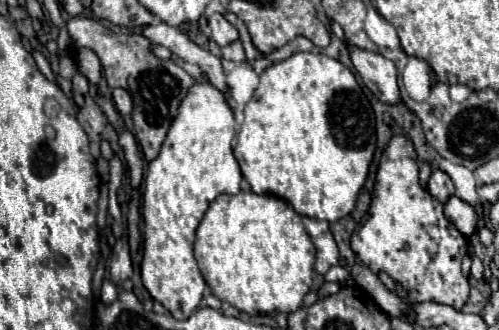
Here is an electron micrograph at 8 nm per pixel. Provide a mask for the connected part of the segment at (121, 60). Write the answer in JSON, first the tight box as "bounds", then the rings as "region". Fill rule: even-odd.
{"bounds":[68,18,194,162],"region":[[[70,18],[68,34],[72,42],[80,48],[90,48],[96,52],[96,56],[102,62],[104,78],[110,88],[126,88],[134,100],[132,120],[134,120],[134,136],[136,142],[142,148],[142,154],[146,162],[152,162],[162,146],[162,140],[170,128],[170,120],[174,118],[174,112],[178,110],[178,104],[182,96],[186,96],[190,84],[194,84],[194,78],[182,70],[172,60],[160,60],[150,52],[150,40],[144,38],[138,32],[128,34],[116,34],[108,30],[104,24],[92,18]]]}

